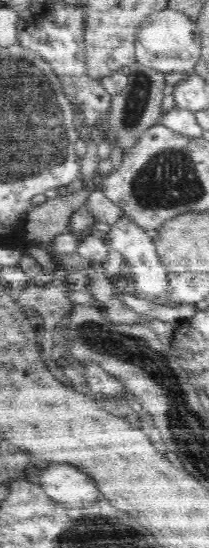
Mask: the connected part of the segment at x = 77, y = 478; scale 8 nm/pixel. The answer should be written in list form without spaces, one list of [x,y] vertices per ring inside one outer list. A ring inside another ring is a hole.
[[[49,464],[44,470],[35,471],[33,479],[51,500],[60,504],[67,503],[67,505],[89,507],[91,503],[95,503],[101,497],[95,481],[89,479],[85,473],[81,473],[79,469],[75,469],[71,464]]]

